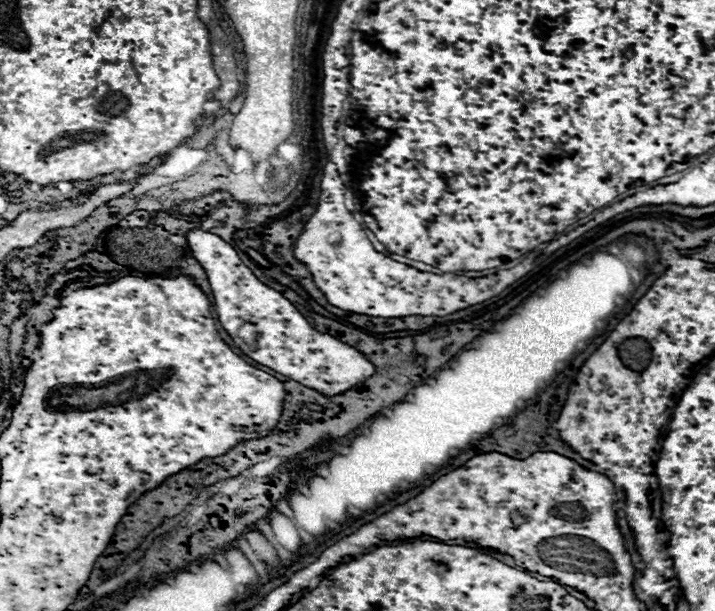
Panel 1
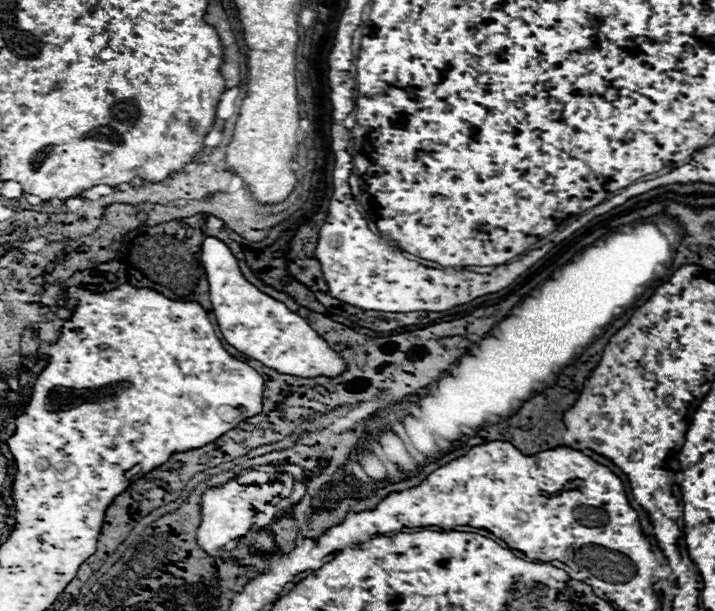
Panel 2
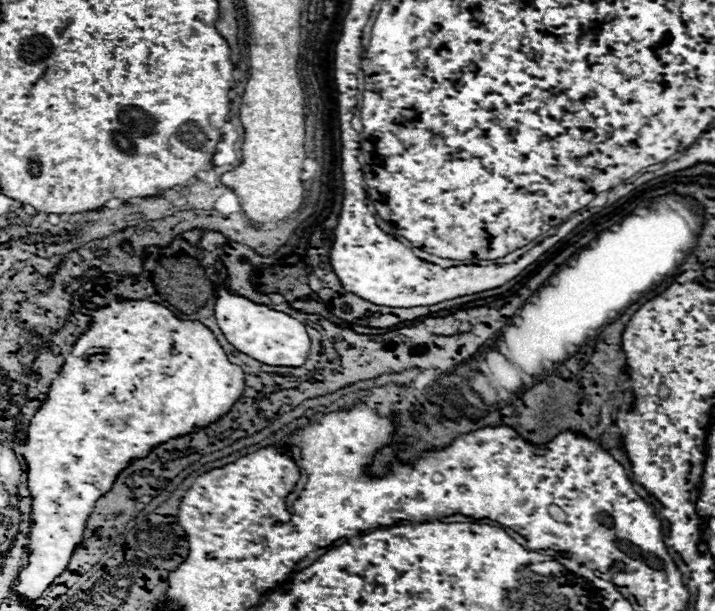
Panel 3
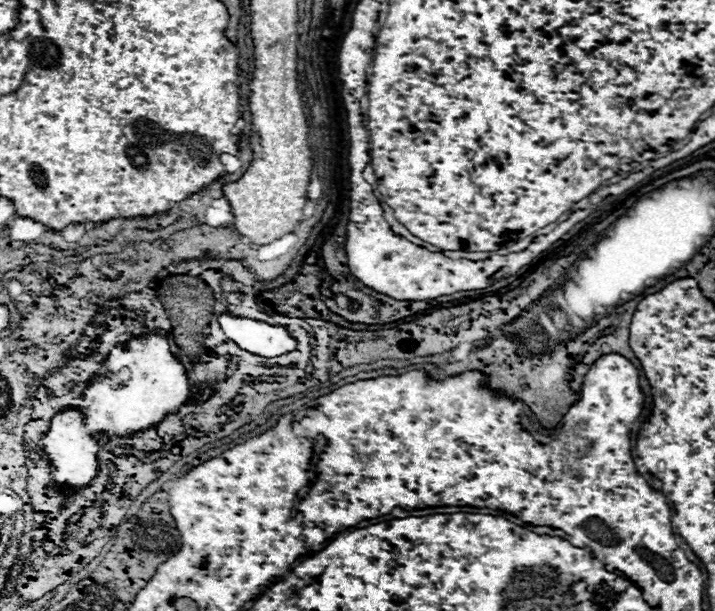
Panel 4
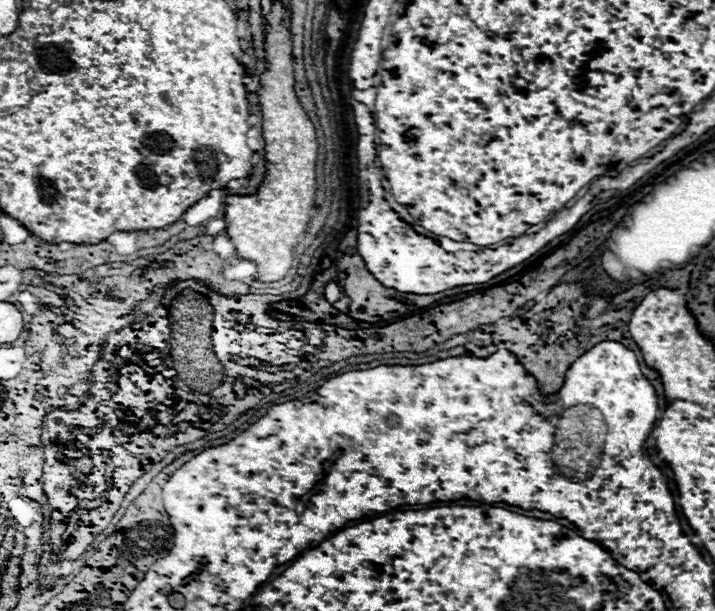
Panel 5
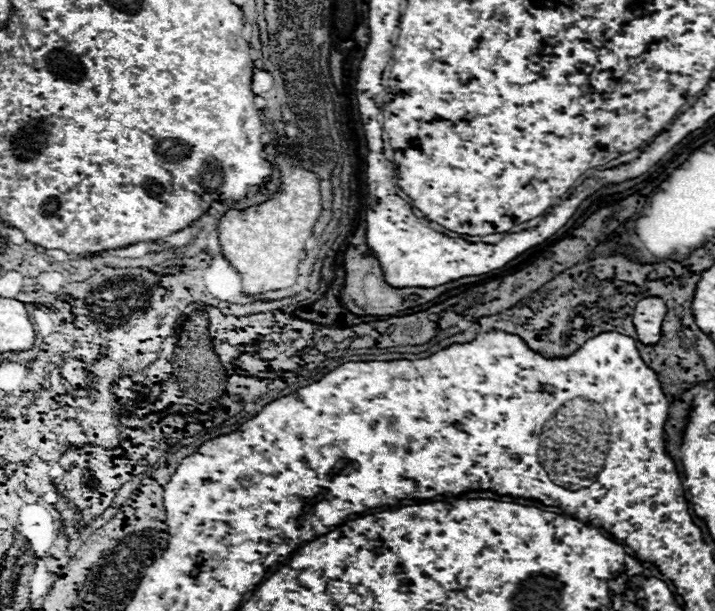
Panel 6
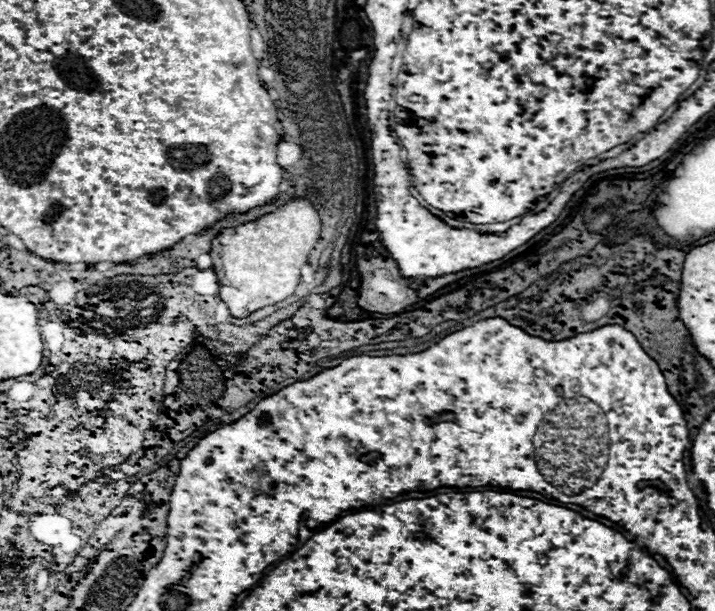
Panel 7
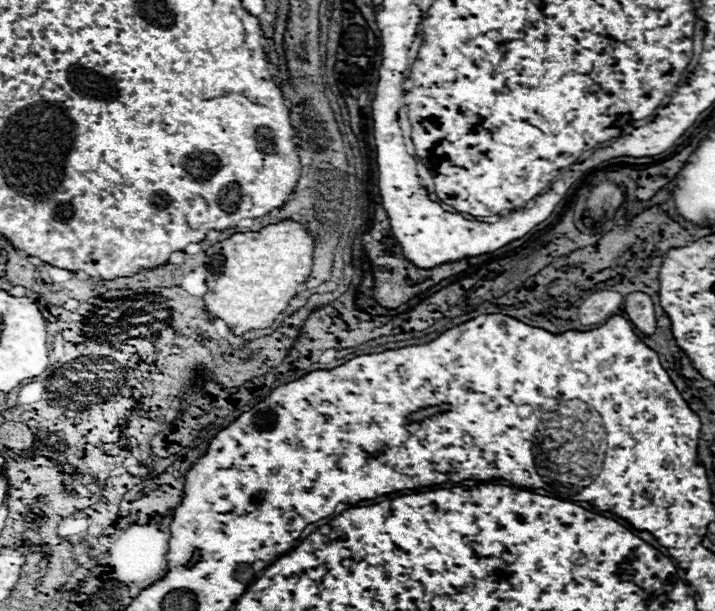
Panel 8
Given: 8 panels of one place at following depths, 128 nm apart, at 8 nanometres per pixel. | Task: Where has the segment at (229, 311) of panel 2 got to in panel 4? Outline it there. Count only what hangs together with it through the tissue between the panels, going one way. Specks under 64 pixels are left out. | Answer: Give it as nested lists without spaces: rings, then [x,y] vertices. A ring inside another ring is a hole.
[[[228,312],[218,314],[218,322],[232,342],[256,356],[274,358],[280,354],[288,354],[298,346],[298,340],[292,338],[284,326],[238,318]]]

